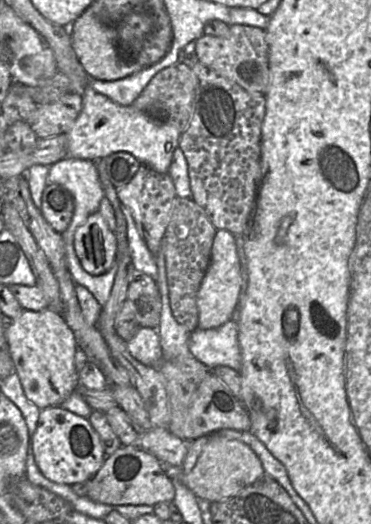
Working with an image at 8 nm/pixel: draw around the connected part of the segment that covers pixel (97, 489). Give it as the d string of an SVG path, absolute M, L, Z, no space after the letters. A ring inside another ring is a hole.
M122 446L106 456L103 465L92 477L87 497L94 502L108 505L148 505L174 500L175 489L164 472L161 462L138 446Z

